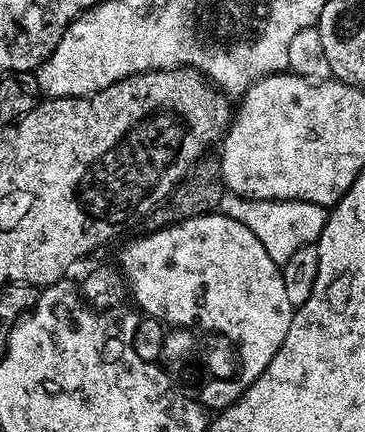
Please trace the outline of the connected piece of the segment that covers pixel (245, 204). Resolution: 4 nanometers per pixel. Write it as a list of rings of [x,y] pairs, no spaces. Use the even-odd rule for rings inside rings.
[[[226,191],[217,210],[246,225],[270,259],[281,267],[299,248],[309,246],[318,237],[327,219],[327,208],[304,200],[250,199]]]

